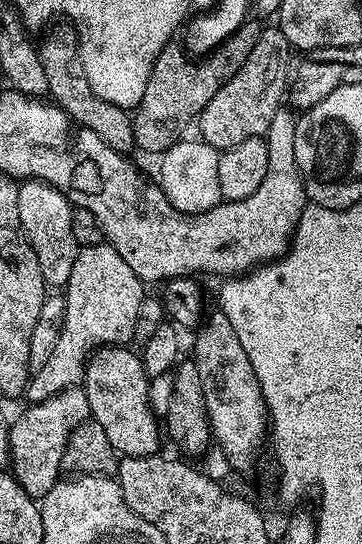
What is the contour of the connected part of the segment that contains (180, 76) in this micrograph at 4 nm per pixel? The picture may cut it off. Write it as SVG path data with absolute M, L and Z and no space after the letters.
M247 17L227 41L222 42L211 55L201 60L188 57L185 47L176 40L171 40L161 50L149 74L141 103L133 115L134 143L139 151L158 156L174 146L183 137L182 132L188 124L191 125L197 119L222 84L244 66L264 29L264 24L254 17Z

